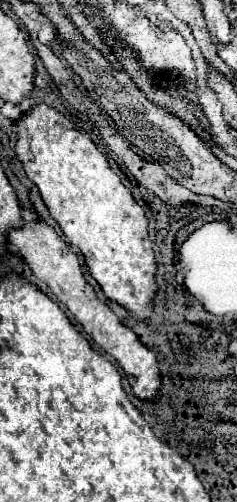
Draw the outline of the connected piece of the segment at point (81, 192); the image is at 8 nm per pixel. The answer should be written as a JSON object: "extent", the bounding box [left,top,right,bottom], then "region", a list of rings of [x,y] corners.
{"extent":[16,102,156,320],"region":[[[40,102],[16,120],[18,142],[16,156],[22,162],[26,176],[38,186],[44,204],[48,206],[52,218],[60,224],[68,242],[84,256],[88,272],[100,284],[106,298],[122,304],[138,320],[150,316],[152,298],[156,292],[156,262],[152,244],[148,238],[148,220],[142,208],[134,202],[132,192],[122,184],[120,176],[110,168],[106,156],[96,148],[88,134],[74,130],[72,122],[58,110]]]}

